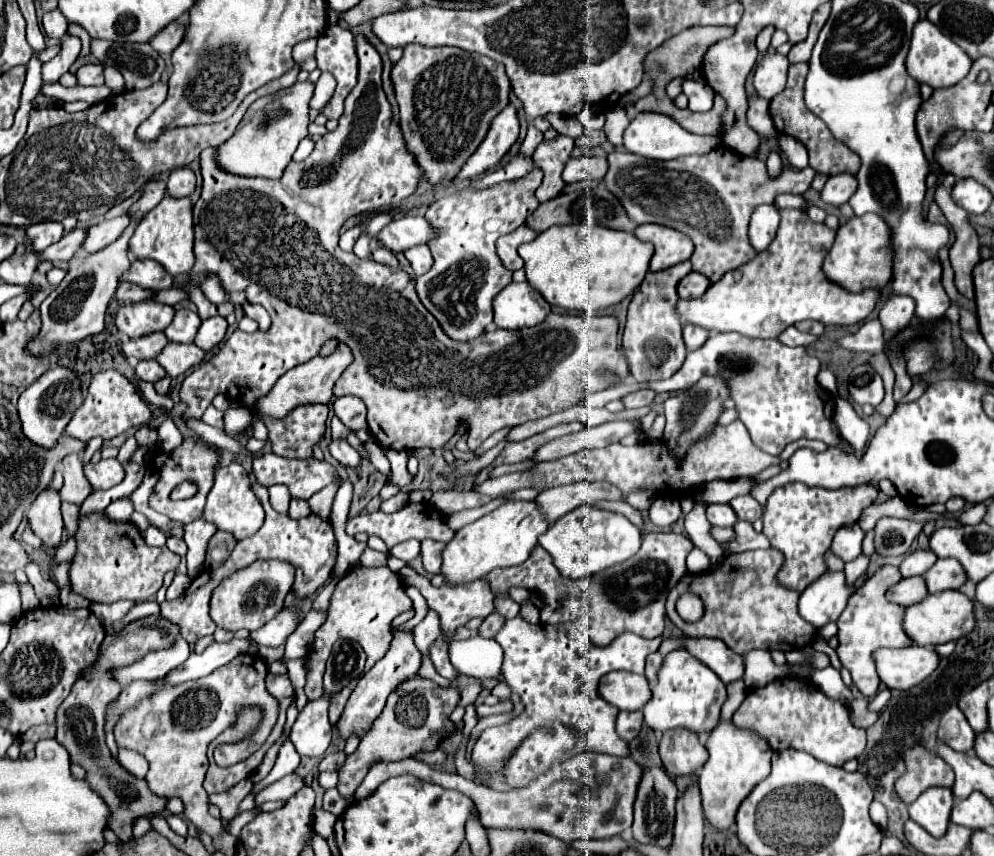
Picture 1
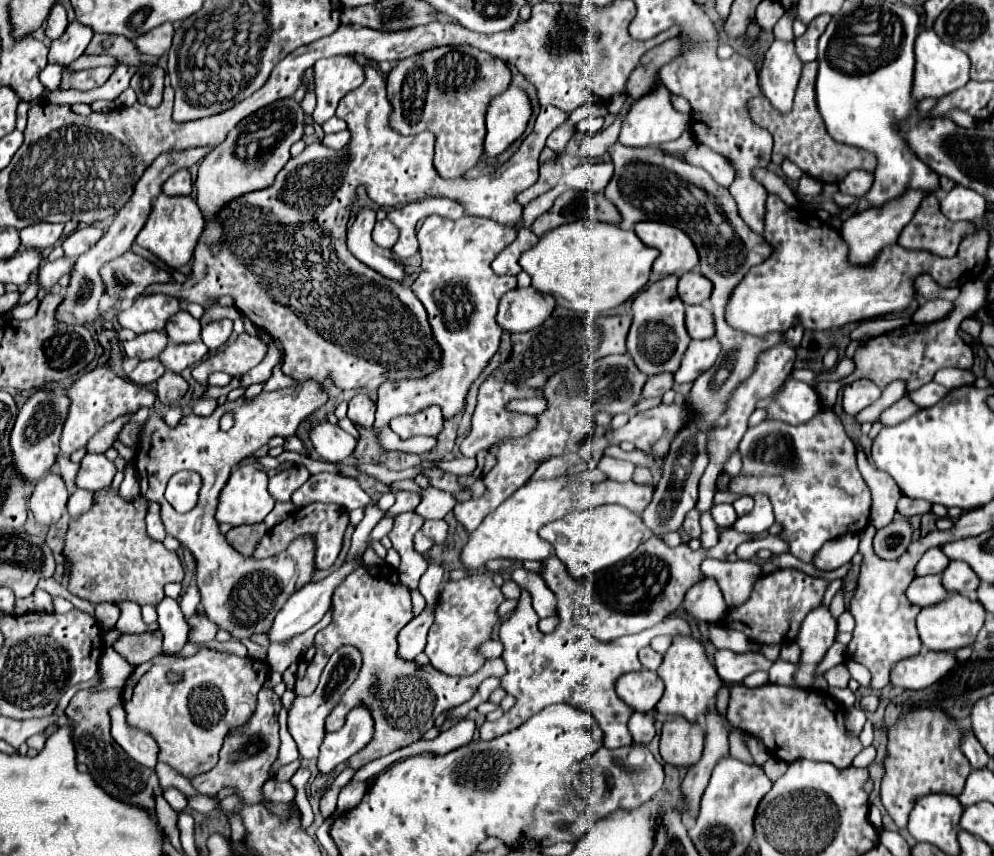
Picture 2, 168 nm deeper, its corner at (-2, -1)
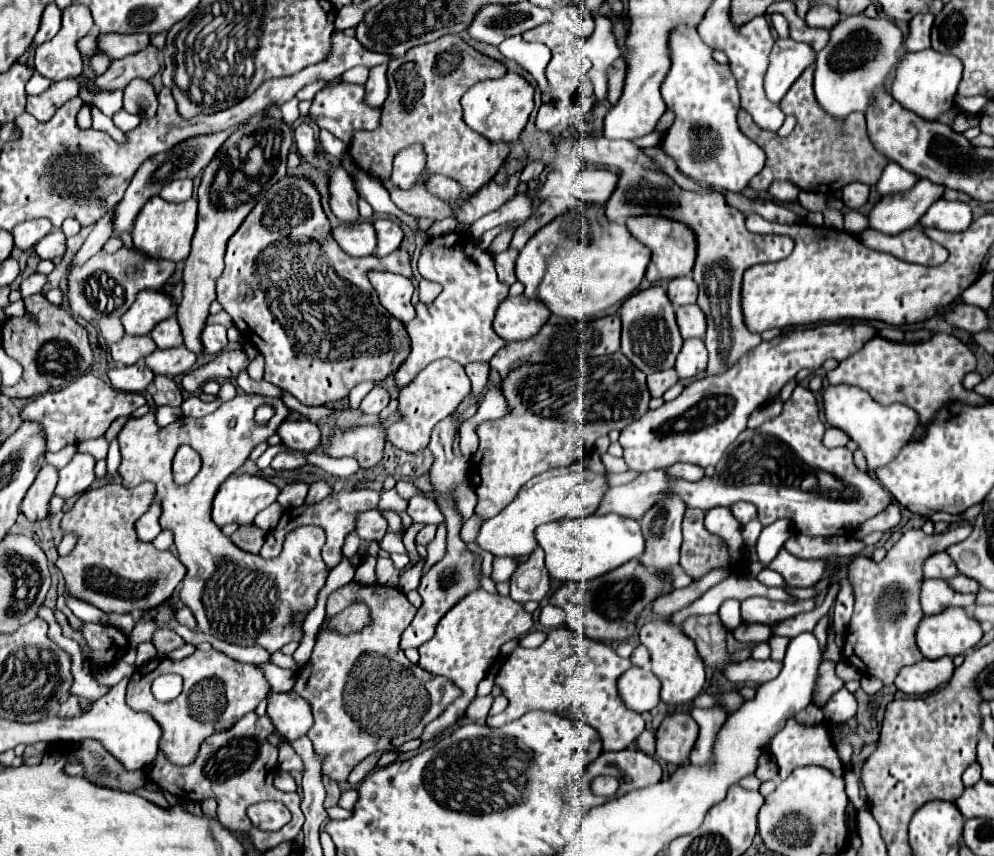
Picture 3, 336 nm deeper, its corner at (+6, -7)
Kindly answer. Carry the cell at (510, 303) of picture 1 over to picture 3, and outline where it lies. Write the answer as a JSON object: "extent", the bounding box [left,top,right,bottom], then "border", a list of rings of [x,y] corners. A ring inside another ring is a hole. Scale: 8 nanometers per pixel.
{"extent":[493,297,549,341],"border":[[[507,297],[493,321],[493,331],[505,341],[523,341],[537,335],[537,331],[549,319],[549,309],[541,301],[519,297]]]}

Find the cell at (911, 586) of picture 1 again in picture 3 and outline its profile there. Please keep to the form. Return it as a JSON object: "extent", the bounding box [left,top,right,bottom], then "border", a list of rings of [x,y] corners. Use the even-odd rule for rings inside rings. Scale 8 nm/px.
{"extent":[921,579,975,615],"border":[[[923,579],[921,583],[921,607],[925,615],[935,615],[947,607],[969,607],[975,605],[975,593],[957,593],[943,579]]]}

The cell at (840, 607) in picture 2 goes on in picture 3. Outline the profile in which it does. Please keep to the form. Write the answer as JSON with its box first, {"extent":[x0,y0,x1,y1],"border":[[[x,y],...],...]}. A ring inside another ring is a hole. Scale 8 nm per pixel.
{"extent":[813,661,843,707],"border":[[[822,661],[821,663],[821,687],[817,687],[817,699],[813,703],[817,707],[825,705],[827,699],[843,687],[843,681],[835,675],[835,663],[833,661]]]}

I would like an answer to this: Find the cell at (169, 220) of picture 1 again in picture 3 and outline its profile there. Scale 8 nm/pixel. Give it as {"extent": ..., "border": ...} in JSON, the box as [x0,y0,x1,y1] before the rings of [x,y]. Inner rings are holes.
{"extent":[133,197,197,261],"border":[[[153,197],[145,203],[145,207],[139,211],[137,221],[133,225],[133,245],[153,259],[167,259],[167,261],[183,261],[189,255],[191,237],[195,233],[195,221],[197,221],[197,199],[191,197],[181,203],[169,203],[161,197]]]}

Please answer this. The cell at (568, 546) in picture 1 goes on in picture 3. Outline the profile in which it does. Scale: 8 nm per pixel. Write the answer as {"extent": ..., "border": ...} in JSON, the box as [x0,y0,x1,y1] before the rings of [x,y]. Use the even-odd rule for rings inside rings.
{"extent":[535,513,645,581],"border":[[[617,513],[545,523],[535,529],[535,539],[545,551],[545,565],[549,575],[559,581],[589,581],[617,569],[629,559],[641,557],[645,551],[639,521],[621,517]]]}

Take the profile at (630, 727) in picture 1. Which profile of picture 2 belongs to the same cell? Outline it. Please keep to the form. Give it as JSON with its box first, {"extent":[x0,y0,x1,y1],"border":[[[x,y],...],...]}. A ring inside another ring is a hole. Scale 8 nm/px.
{"extent":[629,711,655,745],"border":[[[635,711],[631,721],[629,721],[629,731],[631,731],[635,743],[647,745],[655,737],[655,723],[649,715],[645,715],[641,711]]]}

